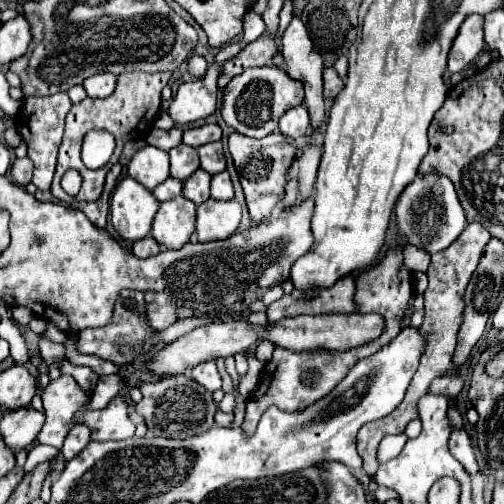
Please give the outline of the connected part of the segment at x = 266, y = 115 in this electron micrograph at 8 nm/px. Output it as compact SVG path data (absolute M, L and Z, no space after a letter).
M277 66L265 68L249 68L231 80L223 90L223 106L221 116L227 126L235 128L239 134L251 138L263 138L277 130L279 118L293 106L303 104L303 88L297 80L291 80L287 72Z

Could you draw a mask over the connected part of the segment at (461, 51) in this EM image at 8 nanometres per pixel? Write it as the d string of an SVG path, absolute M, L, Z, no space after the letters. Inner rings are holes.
M473 14L461 24L459 34L451 46L449 72L461 72L461 68L471 66L471 62L479 56L483 48L483 16Z

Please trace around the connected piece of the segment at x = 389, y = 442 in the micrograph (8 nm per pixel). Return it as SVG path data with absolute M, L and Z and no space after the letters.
M405 434L385 436L385 438L381 440L381 444L379 444L379 452L377 452L377 460L379 460L379 464L383 464L383 462L395 458L395 456L401 452L401 448L403 448L405 442L407 442L407 436L405 436Z

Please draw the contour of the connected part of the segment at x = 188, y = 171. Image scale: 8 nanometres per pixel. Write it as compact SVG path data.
M179 144L177 148L169 150L169 156L171 156L171 176L177 180L187 180L199 168L197 150L191 146Z

